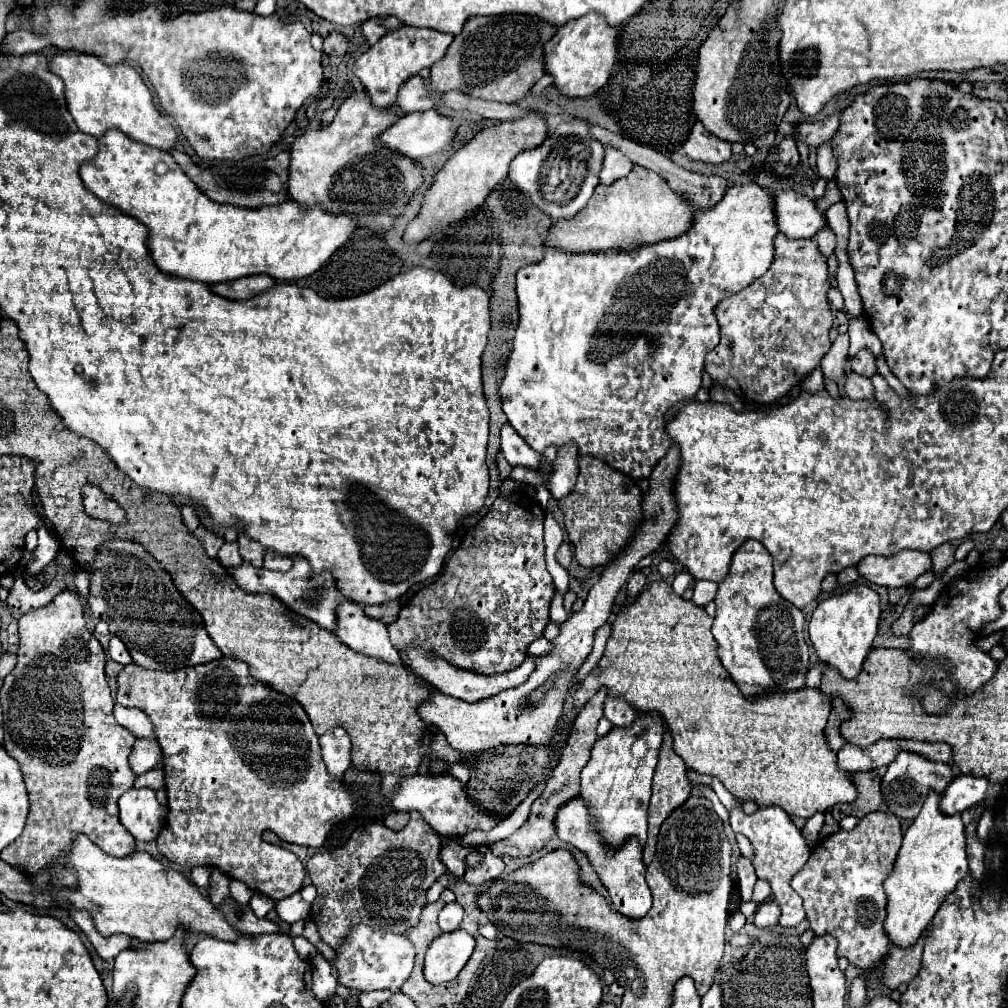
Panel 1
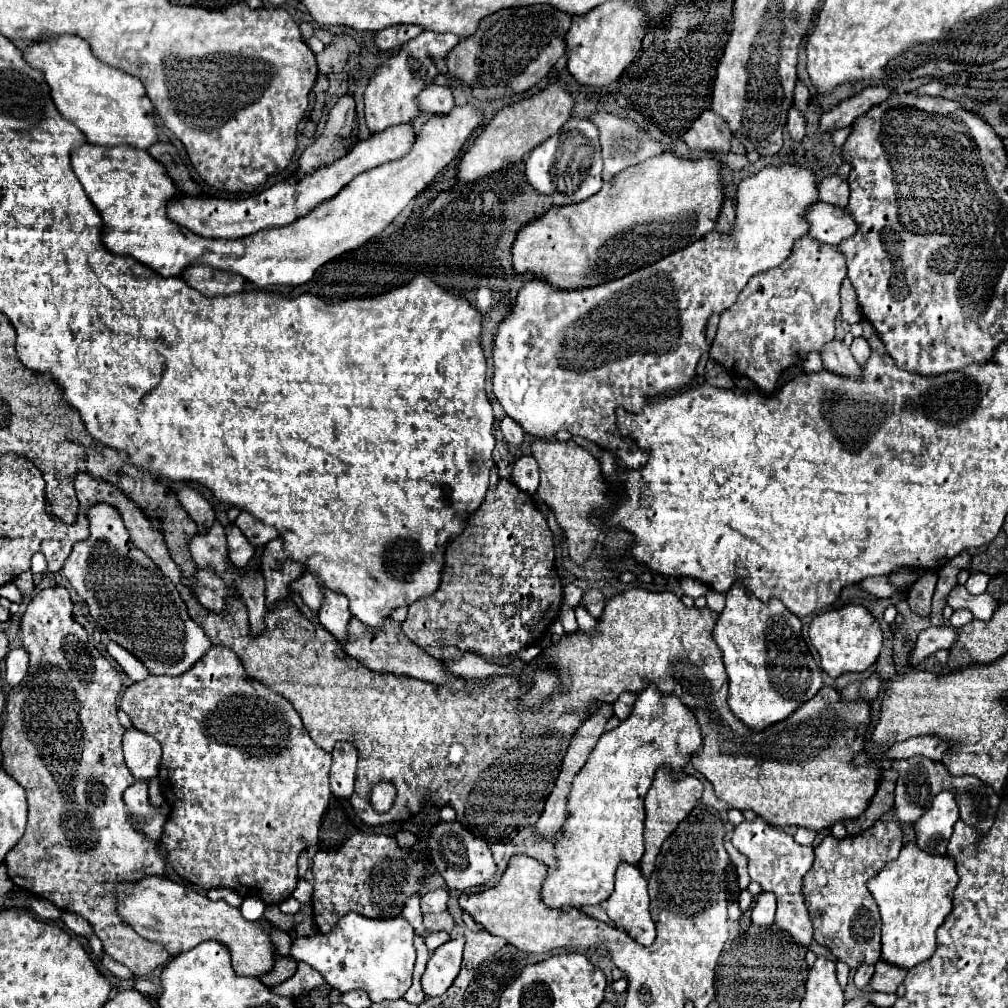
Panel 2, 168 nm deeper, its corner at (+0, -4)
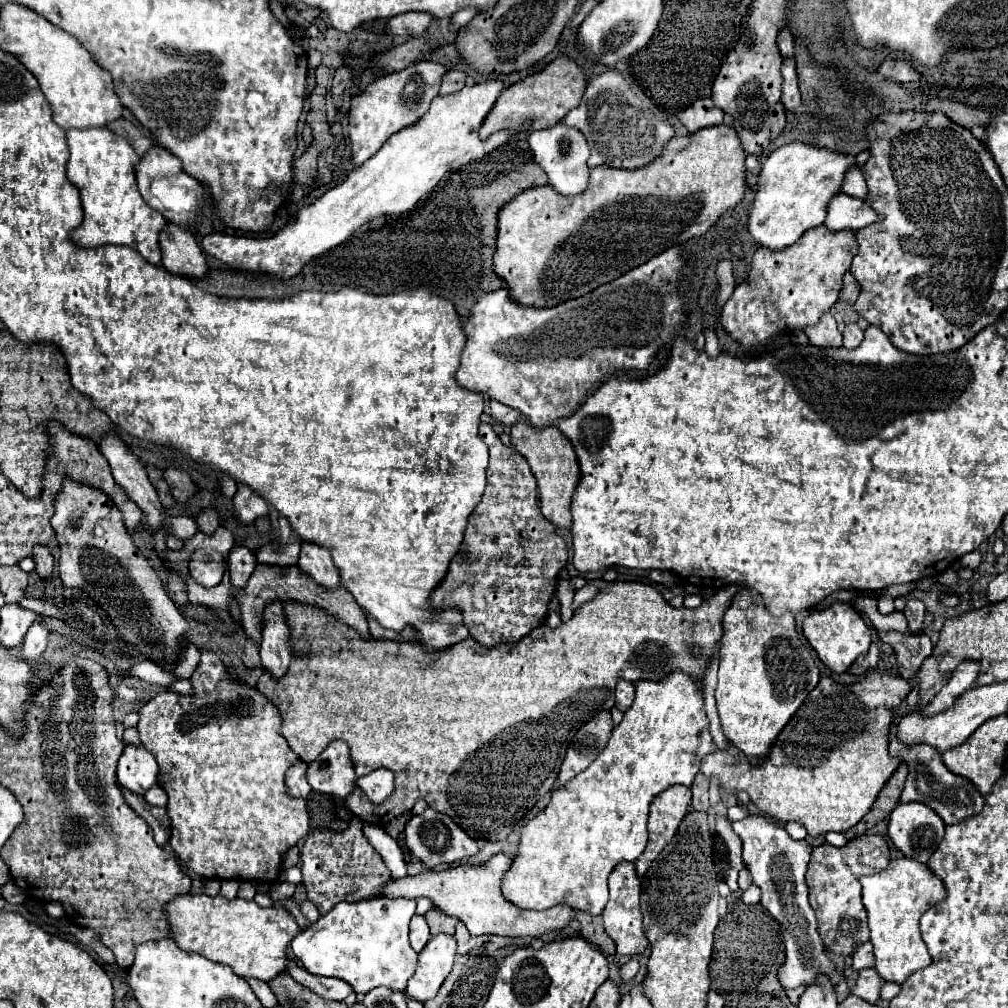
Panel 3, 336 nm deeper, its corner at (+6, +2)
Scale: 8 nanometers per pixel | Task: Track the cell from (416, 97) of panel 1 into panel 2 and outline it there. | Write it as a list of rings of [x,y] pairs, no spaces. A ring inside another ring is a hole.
[[[429,85],[419,95],[419,105],[421,105],[423,113],[439,115],[439,113],[449,113],[455,103],[453,103],[453,93],[449,87]]]

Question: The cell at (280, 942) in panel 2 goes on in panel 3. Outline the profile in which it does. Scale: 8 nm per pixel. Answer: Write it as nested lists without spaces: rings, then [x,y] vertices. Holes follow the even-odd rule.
[[[293,959],[287,961],[287,971],[301,985],[309,987],[311,991],[315,991],[317,995],[321,995],[323,999],[329,999],[329,1001],[343,1001],[347,995],[353,993],[353,987],[347,985],[345,981],[335,979],[335,977],[315,977],[309,971],[305,971],[303,967],[299,967],[297,961],[293,961]]]

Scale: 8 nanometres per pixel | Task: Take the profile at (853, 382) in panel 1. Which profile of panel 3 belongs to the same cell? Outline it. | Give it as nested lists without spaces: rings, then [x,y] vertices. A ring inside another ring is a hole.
[[[831,313],[823,315],[819,325],[809,327],[805,333],[815,347],[843,347],[843,335],[837,329],[837,321]]]

